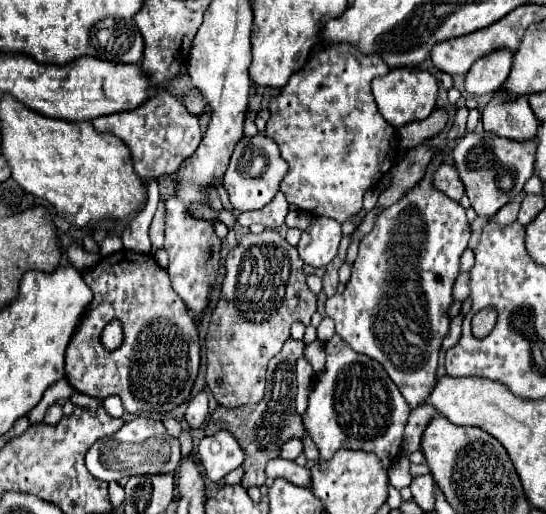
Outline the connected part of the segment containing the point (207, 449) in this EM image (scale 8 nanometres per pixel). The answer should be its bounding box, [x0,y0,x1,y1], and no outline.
[199,430,245,482]

